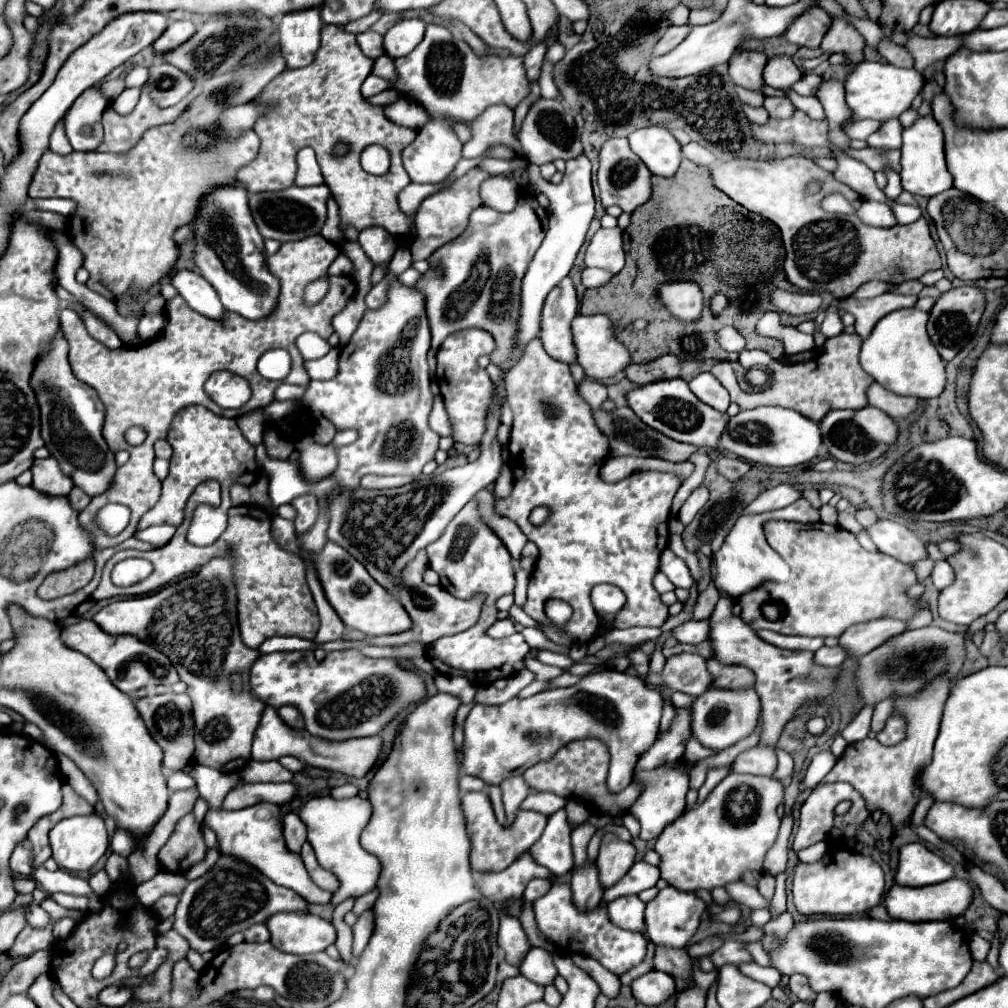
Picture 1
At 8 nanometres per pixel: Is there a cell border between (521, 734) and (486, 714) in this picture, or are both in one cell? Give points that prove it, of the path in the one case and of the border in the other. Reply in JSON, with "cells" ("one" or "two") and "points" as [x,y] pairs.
{"cells":"one","points":[[496,734]]}

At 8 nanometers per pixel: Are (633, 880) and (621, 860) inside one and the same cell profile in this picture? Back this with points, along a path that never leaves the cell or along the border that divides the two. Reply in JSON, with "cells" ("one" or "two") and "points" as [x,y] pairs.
{"cells":"two","points":[[605,888],[611,887],[620,881],[632,868],[635,861]]}

